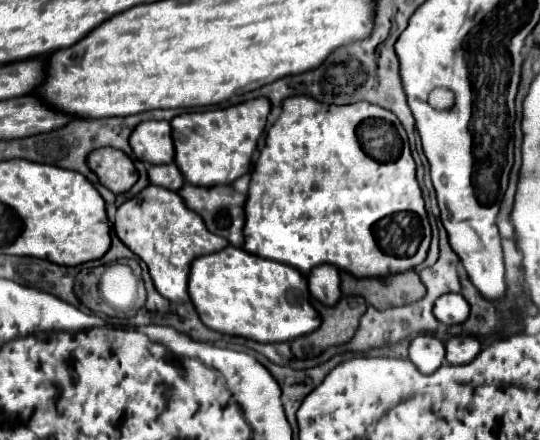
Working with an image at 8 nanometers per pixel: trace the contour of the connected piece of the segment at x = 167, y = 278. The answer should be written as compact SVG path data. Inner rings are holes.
M148 184L136 198L118 206L114 232L136 256L146 262L156 290L164 298L178 302L188 300L186 286L192 260L228 246L222 236L208 232L202 218L196 212L188 210L184 200L176 192L154 184Z

